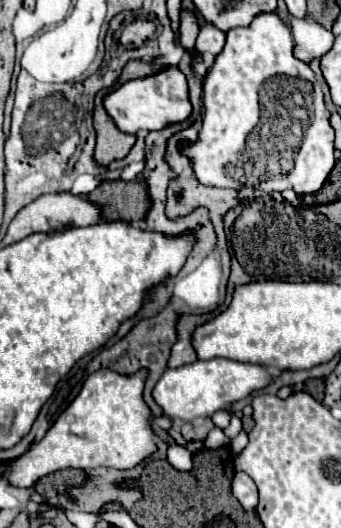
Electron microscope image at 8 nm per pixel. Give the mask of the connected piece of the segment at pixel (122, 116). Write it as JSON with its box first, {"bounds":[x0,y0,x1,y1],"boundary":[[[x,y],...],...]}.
{"bounds":[105,67,193,133],"boundary":[[[169,67],[161,71],[159,75],[133,79],[121,85],[117,91],[105,97],[105,109],[113,117],[115,125],[125,133],[137,133],[137,131],[159,131],[173,123],[183,123],[191,117],[193,107],[189,101],[189,85],[185,75],[179,71],[179,67]]]}

